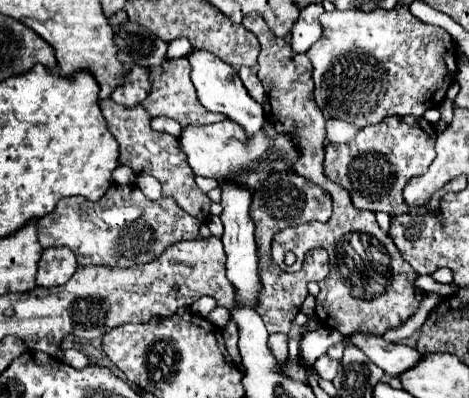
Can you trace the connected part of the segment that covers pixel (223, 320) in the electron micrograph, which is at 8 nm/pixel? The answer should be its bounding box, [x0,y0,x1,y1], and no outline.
[206,306,230,328]

